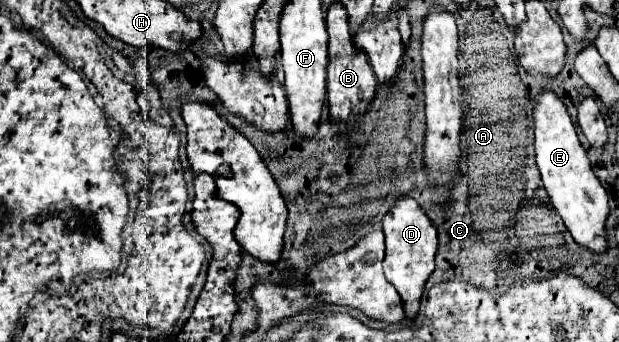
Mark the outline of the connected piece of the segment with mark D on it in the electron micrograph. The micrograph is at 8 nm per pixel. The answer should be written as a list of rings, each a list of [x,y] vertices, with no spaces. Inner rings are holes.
[[[399,195],[395,205],[383,217],[383,233],[385,233],[385,277],[395,285],[397,293],[403,299],[403,309],[409,319],[417,317],[419,299],[423,293],[423,285],[435,269],[435,251],[437,251],[437,231],[429,221],[425,209],[409,195]]]

